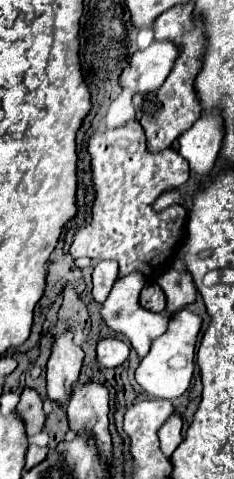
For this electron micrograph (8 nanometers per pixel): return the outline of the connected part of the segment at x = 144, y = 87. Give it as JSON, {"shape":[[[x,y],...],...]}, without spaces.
{"shape":[[[153,42],[149,48],[131,56],[129,66],[125,66],[119,76],[119,86],[133,94],[155,92],[167,78],[177,54],[179,48],[173,42]]]}

